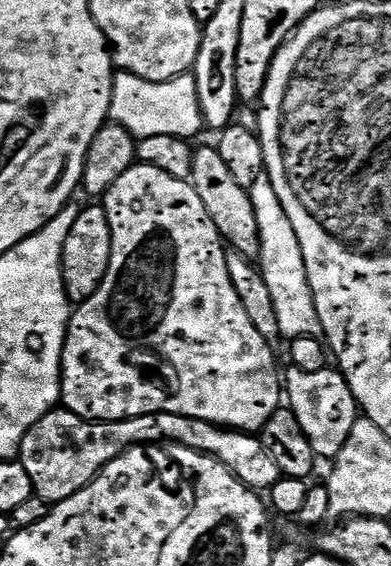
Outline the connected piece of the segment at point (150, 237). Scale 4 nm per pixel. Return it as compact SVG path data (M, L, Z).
M136 163L128 171L124 171L124 175L116 179L116 183L112 183L112 187L104 195L104 208L112 231L112 259L96 295L81 302L70 314L70 325L66 329L66 342L62 352L61 404L68 411L89 421L119 421L140 415L171 413L204 419L213 425L222 425L225 429L237 429L244 433L260 431L283 404L284 381L283 378L282 381L278 378L275 346L266 341L260 331L256 331L252 319L248 319L248 311L244 311L244 303L240 303L240 295L236 295L236 287L232 287L226 262L227 246L216 223L212 223L212 215L208 215L208 207L204 207L200 195L196 195L189 181L176 179L168 175L168 171L160 171L160 167Z

